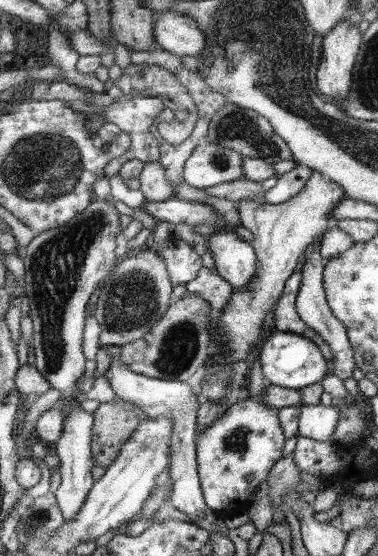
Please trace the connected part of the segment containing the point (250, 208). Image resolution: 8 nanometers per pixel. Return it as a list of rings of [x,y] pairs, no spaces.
[[[313,171],[306,186],[300,193],[281,204],[258,203],[252,199],[238,200],[238,212],[242,225],[254,234],[250,242],[257,253],[257,274],[253,284],[245,288],[245,292],[234,292],[229,304],[223,308],[217,323],[222,322],[223,335],[227,337],[227,348],[223,348],[223,356],[219,363],[235,363],[246,360],[258,343],[260,335],[270,323],[270,315],[274,305],[283,294],[287,279],[297,270],[299,256],[303,248],[307,248],[317,236],[327,231],[333,224],[334,208],[347,198],[341,193],[342,186]]]

